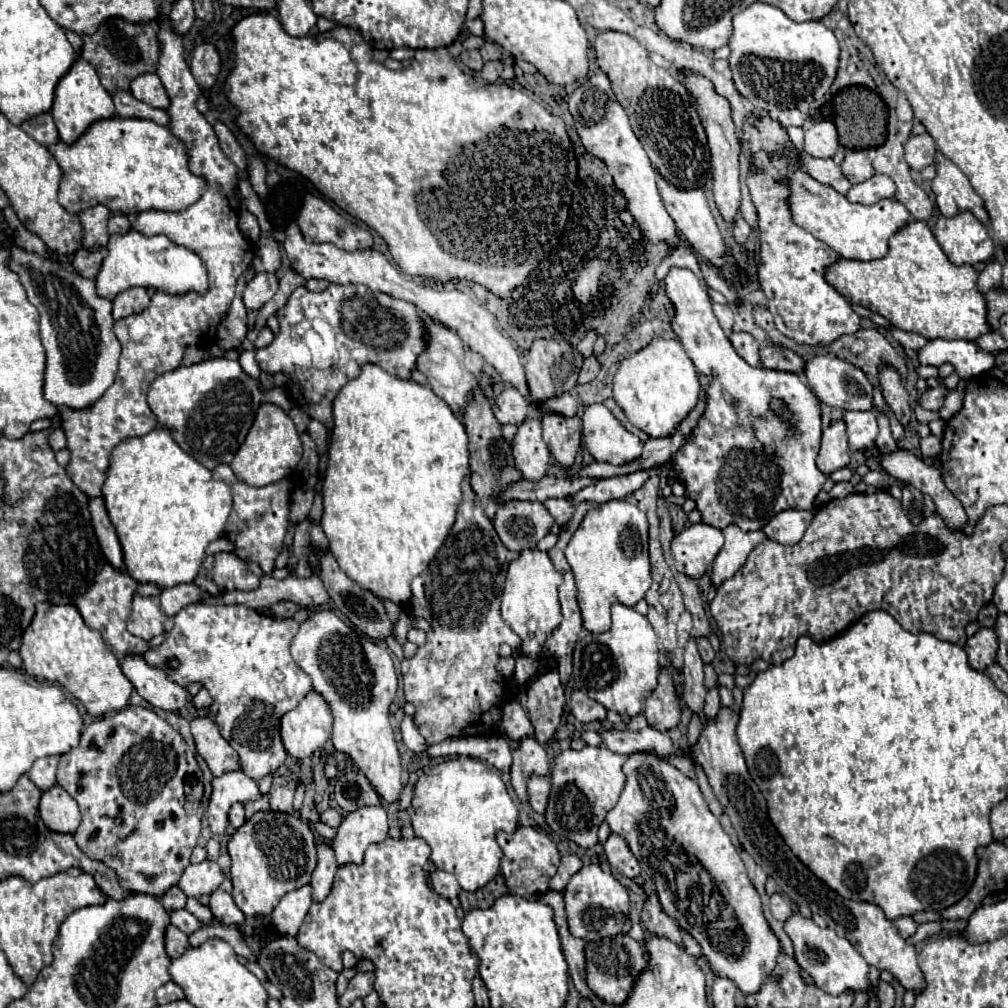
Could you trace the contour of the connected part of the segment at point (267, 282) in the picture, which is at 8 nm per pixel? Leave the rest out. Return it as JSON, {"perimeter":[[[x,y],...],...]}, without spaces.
{"perimeter":[[[257,274],[243,292],[243,304],[247,310],[259,310],[265,302],[273,298],[277,292],[277,276],[275,274]]]}

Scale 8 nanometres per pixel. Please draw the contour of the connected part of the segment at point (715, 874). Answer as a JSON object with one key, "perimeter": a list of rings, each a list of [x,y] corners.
{"perimeter":[[[635,752],[625,760],[623,774],[625,788],[617,806],[607,812],[611,832],[627,840],[641,870],[653,878],[663,910],[701,944],[713,972],[731,978],[743,994],[753,994],[775,970],[781,946],[763,916],[759,894],[747,876],[745,864],[731,844],[731,838],[721,828],[717,816],[709,812],[697,782],[687,778],[665,758],[653,752]]]}

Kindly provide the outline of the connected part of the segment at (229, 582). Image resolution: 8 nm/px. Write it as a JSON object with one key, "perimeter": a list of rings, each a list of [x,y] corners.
{"perimeter":[[[217,552],[211,578],[215,584],[225,590],[255,590],[259,586],[259,578],[249,570],[247,562],[235,556],[233,552]]]}

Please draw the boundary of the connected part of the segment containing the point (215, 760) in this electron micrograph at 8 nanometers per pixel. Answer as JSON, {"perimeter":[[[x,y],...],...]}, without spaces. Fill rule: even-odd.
{"perimeter":[[[209,718],[191,720],[191,734],[195,738],[197,752],[209,764],[213,776],[223,776],[225,772],[241,770],[237,752],[227,740],[221,738],[217,726]]]}

